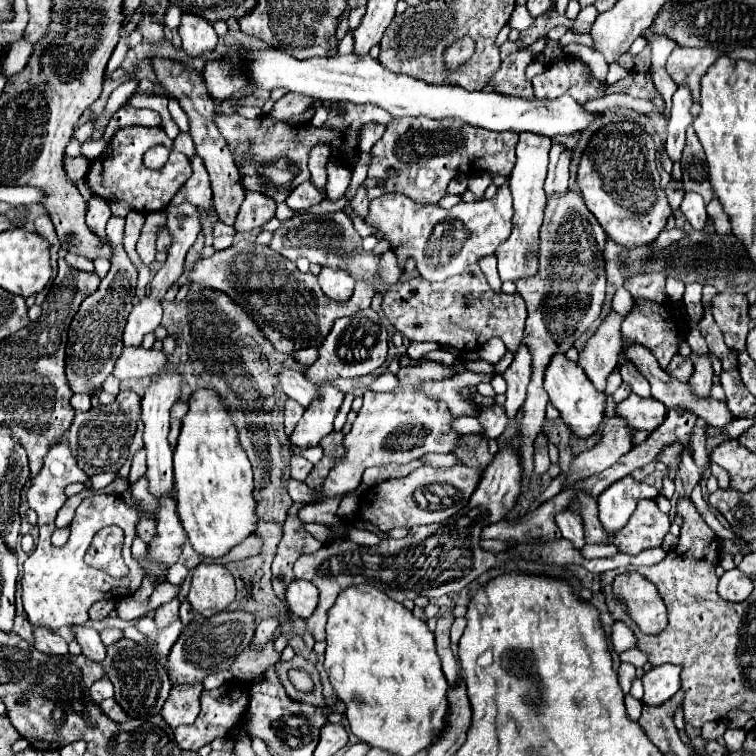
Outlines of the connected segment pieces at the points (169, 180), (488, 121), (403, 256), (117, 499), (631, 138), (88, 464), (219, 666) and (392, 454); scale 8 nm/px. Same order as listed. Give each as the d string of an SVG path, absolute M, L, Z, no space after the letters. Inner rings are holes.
M127 126L113 134L105 152L99 158L91 160L85 180L91 194L103 198L105 202L125 202L135 212L149 214L155 210L165 210L165 206L171 202L177 190L187 182L189 176L191 176L189 158L185 154L173 152L173 140L163 132L163 128ZM155 144L163 144L171 150L171 156L161 170L149 170L143 166L143 154Z
M249 50L243 52L247 62L249 80L265 90L253 88L241 104L245 106L259 106L269 98L269 90L273 88L287 88L289 92L299 92L305 96L315 98L317 102L325 100L349 100L355 104L375 104L383 110L391 112L395 118L403 116L427 116L427 118L453 118L463 120L465 124L479 126L485 130L495 132L535 132L545 136L557 136L557 134L577 134L589 126L589 122L595 118L597 112L585 112L571 96L559 96L559 98L523 98L523 96L509 96L509 94L497 94L497 92L469 92L461 90L461 86L431 86L425 80L411 78L407 74L393 74L387 68L383 68L377 60L371 56L357 58L357 54L347 56L331 56L331 58L309 58L309 60L297 60L281 50Z
M503 184L491 200L483 198L479 202L459 202L449 210L441 208L439 204L421 204L405 194L391 192L371 200L367 220L389 240L393 252L399 258L401 270L405 268L405 262L413 258L419 274L425 280L441 282L463 274L467 266L479 264L481 258L493 256L497 246L509 238L511 216L513 206L509 184Z
M141 476L135 484L131 484L129 492L133 498L131 504L123 496L111 496L105 492L93 492L91 496L87 496L75 510L75 516L71 522L71 536L67 544L61 548L55 548L50 541L50 535L53 529L56 529L54 523L39 527L39 540L35 544L35 550L23 564L23 578L21 578L23 608L31 624L45 626L49 630L57 630L61 626L73 626L77 622L83 624L87 620L87 610L91 608L93 602L121 600L129 594L135 594L141 588L145 572L139 566L139 562L131 558L131 542L137 536L137 524L143 512L147 518L155 518L161 502L149 492L147 476ZM109 524L117 524L125 532L123 556L125 556L125 564L131 568L127 578L111 578L103 574L101 570L95 570L83 562L83 556L89 550L93 536L99 532L99 528L109 526Z
M617 122L601 128L589 140L577 166L577 186L587 208L609 238L625 246L653 242L671 216L671 206L659 186L657 146L635 122Z
M131 390L119 392L115 402L111 404L101 404L101 406L93 406L87 412L77 412L69 428L67 440L79 468L87 476L99 472L119 472L119 468L129 458L129 446L133 442L133 434L137 430L139 418L141 418L141 396Z
M221 612L211 618L195 616L183 626L181 636L167 656L167 674L173 684L199 684L213 672L227 670L235 658L249 646L255 632L255 620L247 612Z
M421 360L413 368L401 368L399 370L399 380L401 388L395 392L379 394L379 392L365 392L363 396L363 408L357 412L357 418L351 426L351 432L345 434L343 446L345 454L335 460L333 470L325 478L321 490L311 490L307 484L289 480L289 496L297 504L319 504L327 498L345 494L355 490L361 484L363 470L371 466L383 466L383 464L407 464L411 460L421 458L427 452L451 452L457 446L457 432L449 428L451 414L443 402L437 402L423 392L417 390L417 382L421 380L437 380L451 376L453 372L431 360Z

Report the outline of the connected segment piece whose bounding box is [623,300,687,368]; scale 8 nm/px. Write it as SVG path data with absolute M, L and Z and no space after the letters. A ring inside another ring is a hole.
M637 300L637 308L623 320L623 338L647 346L661 368L667 368L673 354L677 354L685 330L671 308L649 300Z

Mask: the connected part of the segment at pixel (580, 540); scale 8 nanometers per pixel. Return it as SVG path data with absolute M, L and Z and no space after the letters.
M563 510L555 516L555 522L563 534L563 538L571 540L575 544L575 548L583 548L587 542L585 542L585 532L583 532L583 518L581 518L581 512L577 510Z

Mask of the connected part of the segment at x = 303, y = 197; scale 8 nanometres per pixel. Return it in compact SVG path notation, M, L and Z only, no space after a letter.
M303 182L301 186L297 186L297 188L287 196L285 202L287 202L287 206L289 206L291 210L299 212L299 210L307 210L307 208L319 204L321 198L323 198L321 192L319 192L311 182Z

